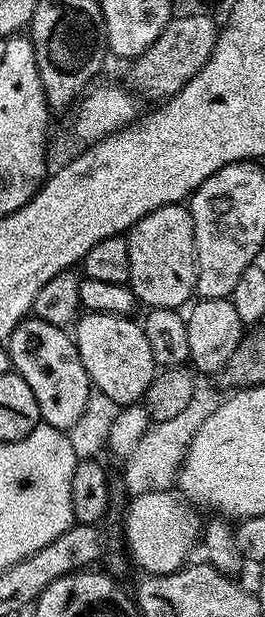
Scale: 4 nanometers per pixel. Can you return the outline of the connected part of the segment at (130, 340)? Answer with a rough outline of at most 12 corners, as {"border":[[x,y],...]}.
{"border":[[85,312],[75,341],[90,383],[140,403],[159,367],[144,325]]}

